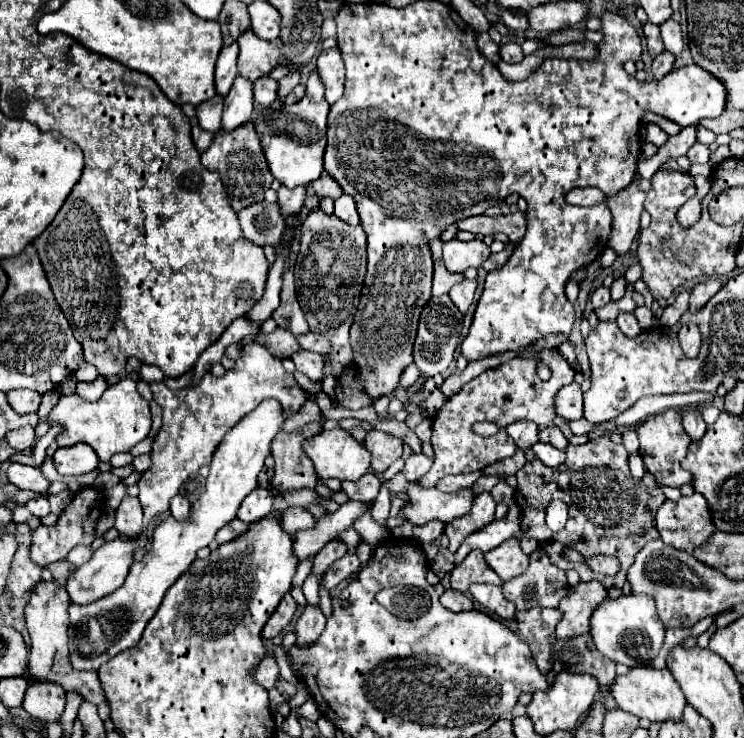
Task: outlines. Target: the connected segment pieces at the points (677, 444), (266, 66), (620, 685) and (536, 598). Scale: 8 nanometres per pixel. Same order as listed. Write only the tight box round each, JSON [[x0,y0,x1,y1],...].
[[637,410,691,488],[239,30,279,82],[611,666,687,722],[503,550,569,610]]

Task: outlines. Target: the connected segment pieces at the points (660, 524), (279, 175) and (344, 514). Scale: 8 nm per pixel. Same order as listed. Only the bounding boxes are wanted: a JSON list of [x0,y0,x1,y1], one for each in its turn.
[[655,494,715,552],[253,72,329,188],[293,500,371,560]]

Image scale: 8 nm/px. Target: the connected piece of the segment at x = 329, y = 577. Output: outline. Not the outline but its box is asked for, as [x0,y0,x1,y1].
[321,554,361,590]

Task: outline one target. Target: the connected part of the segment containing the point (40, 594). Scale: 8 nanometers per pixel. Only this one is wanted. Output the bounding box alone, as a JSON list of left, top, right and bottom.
[25,580,105,704]

